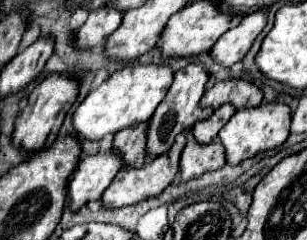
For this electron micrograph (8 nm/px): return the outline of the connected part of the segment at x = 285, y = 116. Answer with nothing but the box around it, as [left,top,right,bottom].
[219,103,291,165]

